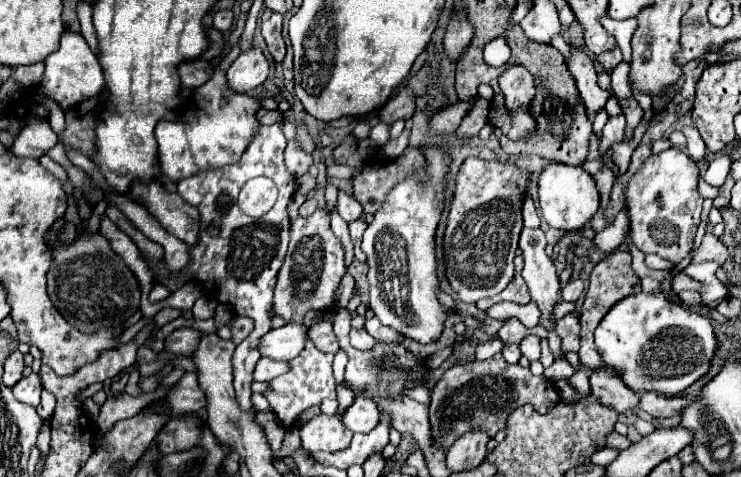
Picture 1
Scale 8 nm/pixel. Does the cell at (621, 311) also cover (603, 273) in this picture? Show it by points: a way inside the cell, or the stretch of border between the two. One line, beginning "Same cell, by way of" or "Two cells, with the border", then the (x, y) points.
Two cells, with the border (605, 367), (596, 348), (594, 332), (602, 318), (606, 316), (609, 309), (618, 300), (641, 291)

